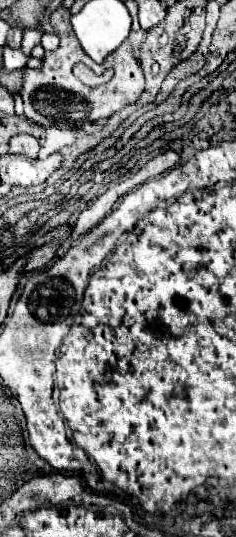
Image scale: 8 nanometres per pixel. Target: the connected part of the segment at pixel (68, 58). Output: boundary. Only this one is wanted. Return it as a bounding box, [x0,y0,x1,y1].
[22,35,144,127]

